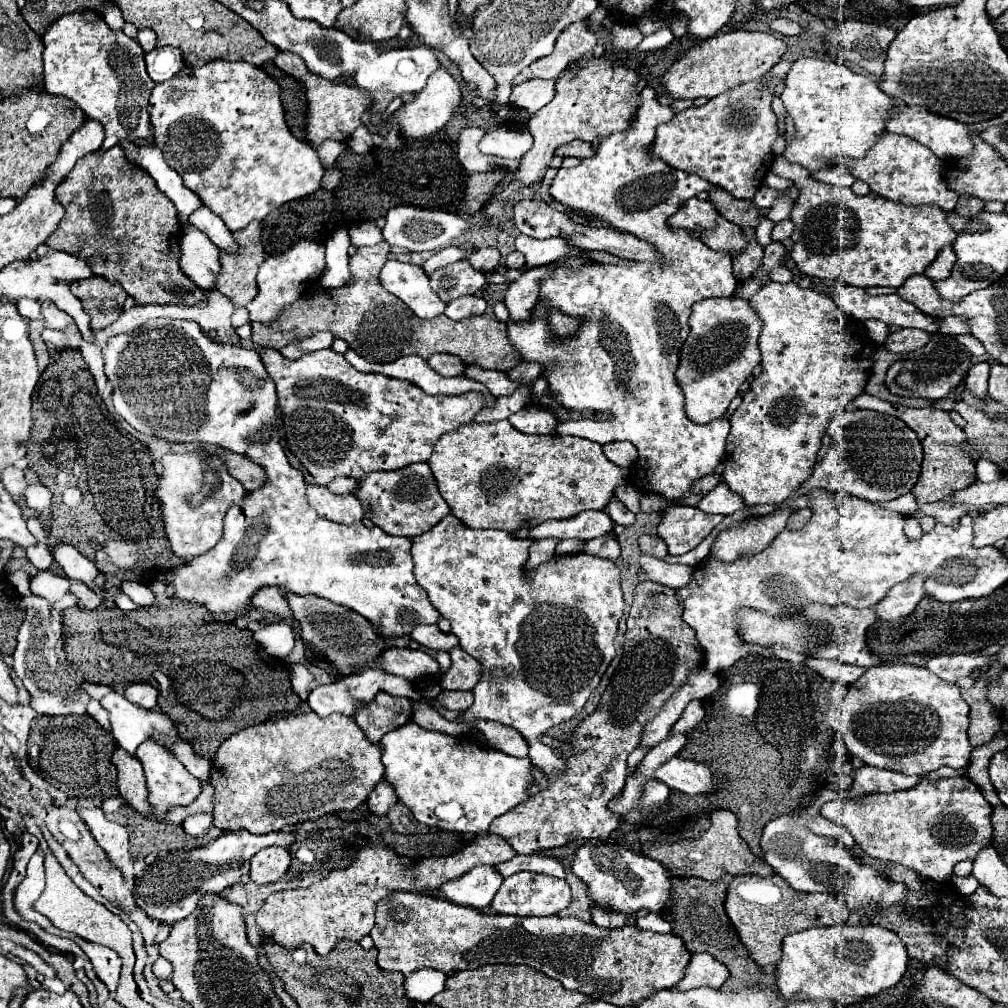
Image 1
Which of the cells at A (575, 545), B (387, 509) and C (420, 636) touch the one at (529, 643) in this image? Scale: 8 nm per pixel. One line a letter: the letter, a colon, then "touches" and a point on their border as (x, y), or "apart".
A: touches (568, 554)
B: touches (430, 528)
C: touches (456, 636)

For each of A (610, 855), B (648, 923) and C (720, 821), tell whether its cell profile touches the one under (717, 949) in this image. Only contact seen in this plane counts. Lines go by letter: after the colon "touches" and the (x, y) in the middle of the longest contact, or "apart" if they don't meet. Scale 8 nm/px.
A: touches (669, 894)
B: touches (667, 921)
C: touches (700, 877)

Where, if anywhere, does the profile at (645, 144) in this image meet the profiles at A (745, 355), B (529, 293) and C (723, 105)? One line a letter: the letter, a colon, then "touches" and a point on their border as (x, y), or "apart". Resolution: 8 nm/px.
A: touches (679, 360)
B: touches (538, 286)
C: touches (667, 162)

